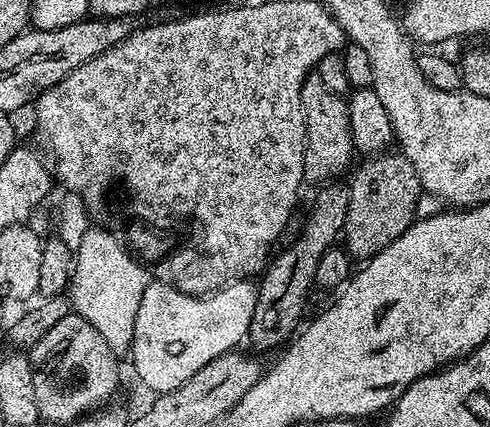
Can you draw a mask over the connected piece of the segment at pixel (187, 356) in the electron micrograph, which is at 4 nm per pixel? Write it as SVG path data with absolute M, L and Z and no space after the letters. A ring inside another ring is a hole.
M159 280L149 281L146 292L142 292L142 304L138 304L138 316L134 320L134 336L130 359L140 382L146 389L152 390L153 395L174 392L174 388L182 388L194 372L206 368L210 360L218 356L235 351L241 345L234 340L234 316L230 312L222 312L220 296L222 292L228 292L228 286L222 287L211 294L192 295L179 291L178 288L168 286Z

